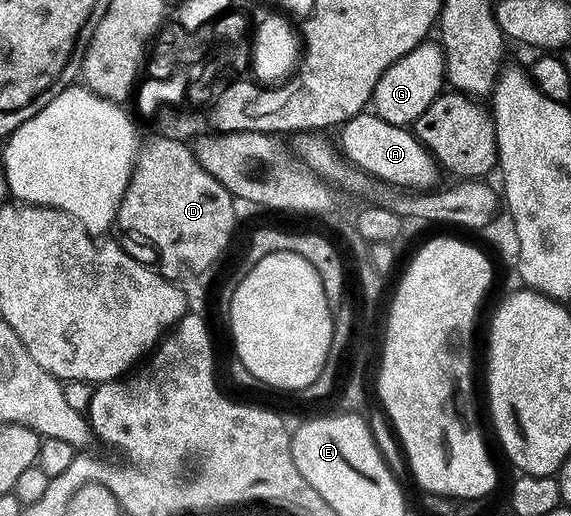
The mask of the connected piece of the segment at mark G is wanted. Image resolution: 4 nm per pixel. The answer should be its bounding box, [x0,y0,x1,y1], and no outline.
[372,41,446,128]

